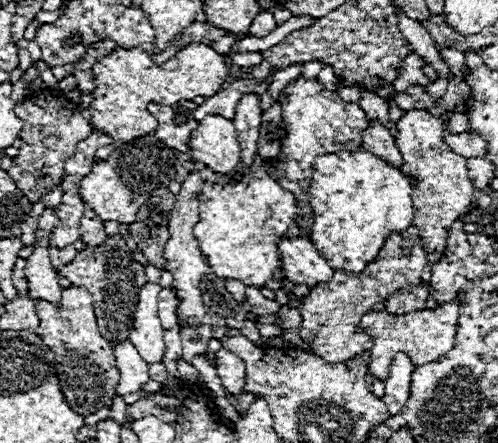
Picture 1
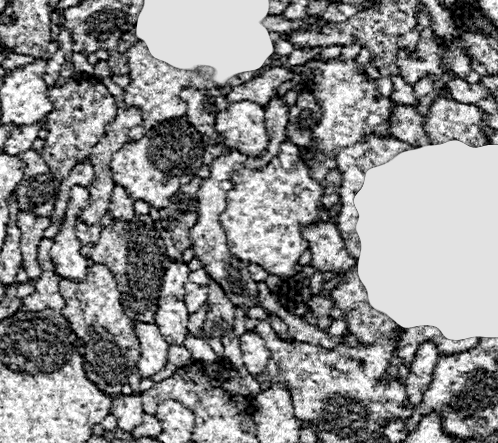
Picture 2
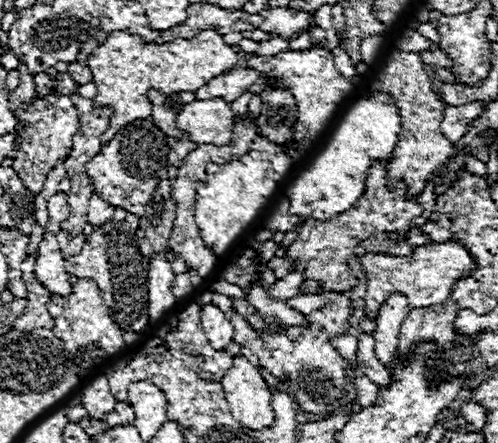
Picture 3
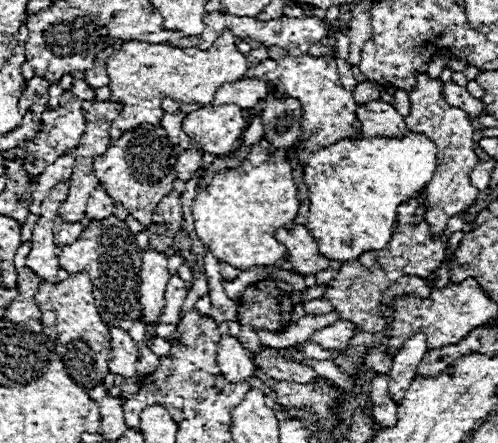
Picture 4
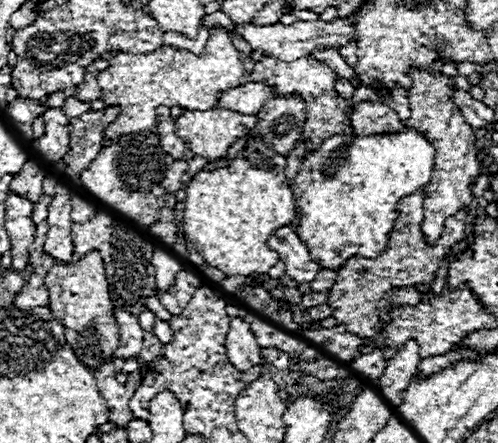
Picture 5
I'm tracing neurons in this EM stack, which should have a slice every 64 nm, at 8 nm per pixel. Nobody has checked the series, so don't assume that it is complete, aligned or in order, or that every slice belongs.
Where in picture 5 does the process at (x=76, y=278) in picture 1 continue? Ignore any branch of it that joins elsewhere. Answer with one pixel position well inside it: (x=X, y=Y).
(x=125, y=236)

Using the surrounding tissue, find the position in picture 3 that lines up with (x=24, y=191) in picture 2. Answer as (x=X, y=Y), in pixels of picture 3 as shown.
(x=0, y=215)

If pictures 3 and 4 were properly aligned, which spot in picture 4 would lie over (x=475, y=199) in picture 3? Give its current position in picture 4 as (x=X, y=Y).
(x=492, y=245)

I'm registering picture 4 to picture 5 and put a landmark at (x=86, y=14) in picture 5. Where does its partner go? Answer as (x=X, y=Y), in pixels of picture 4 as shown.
(x=96, y=2)

